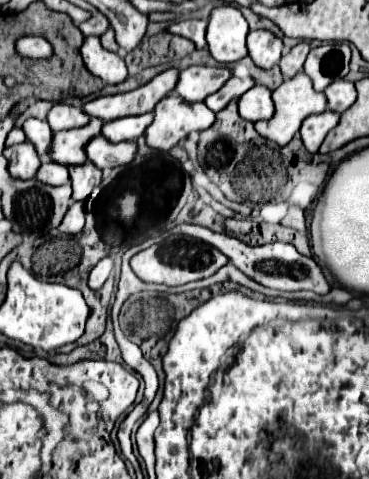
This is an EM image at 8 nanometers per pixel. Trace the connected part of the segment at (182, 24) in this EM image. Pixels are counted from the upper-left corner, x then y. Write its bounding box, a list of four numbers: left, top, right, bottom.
[167,19,207,49]

